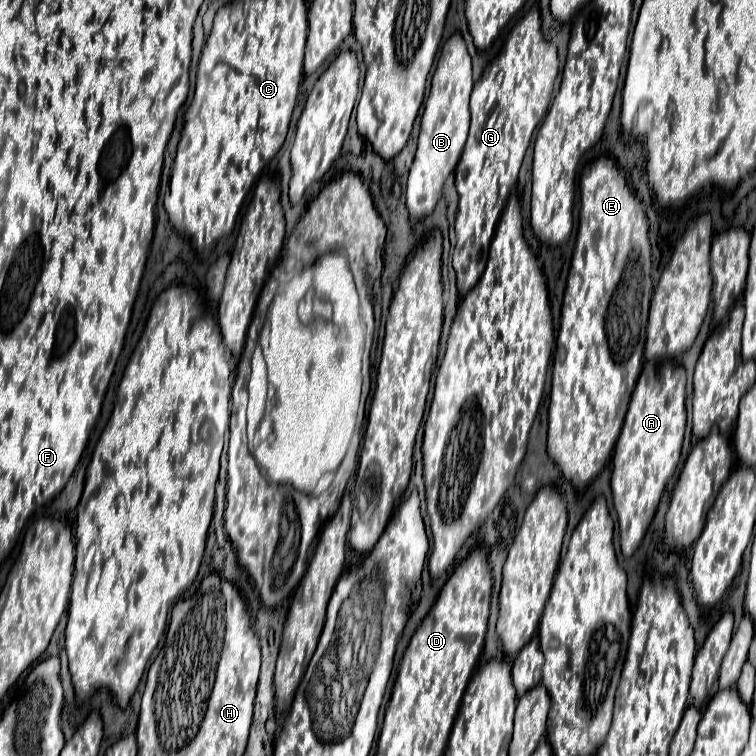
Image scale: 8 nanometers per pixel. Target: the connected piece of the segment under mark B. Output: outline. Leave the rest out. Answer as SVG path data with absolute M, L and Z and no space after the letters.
M454 32L442 46L440 58L436 64L436 72L432 76L430 96L424 106L422 122L420 122L420 136L418 136L418 150L414 156L414 164L408 176L406 188L406 206L410 218L418 222L420 218L432 214L436 202L442 196L442 186L448 174L456 168L458 158L462 154L468 124L470 124L470 110L468 100L472 92L472 62L466 50L466 42L460 32Z

